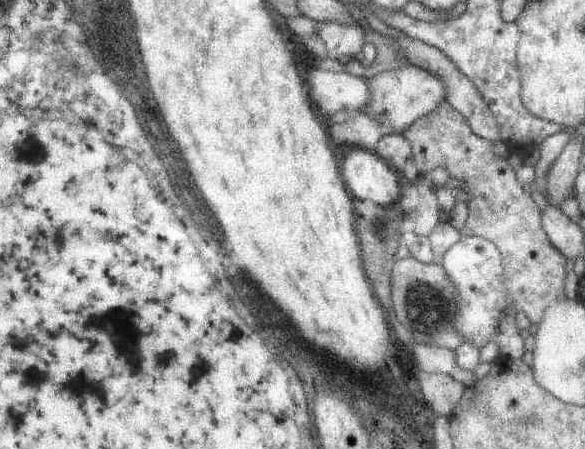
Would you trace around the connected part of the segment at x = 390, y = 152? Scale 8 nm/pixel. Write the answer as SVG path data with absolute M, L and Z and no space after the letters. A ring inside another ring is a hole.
M383 135L372 150L398 174L414 162L410 143L402 135Z

